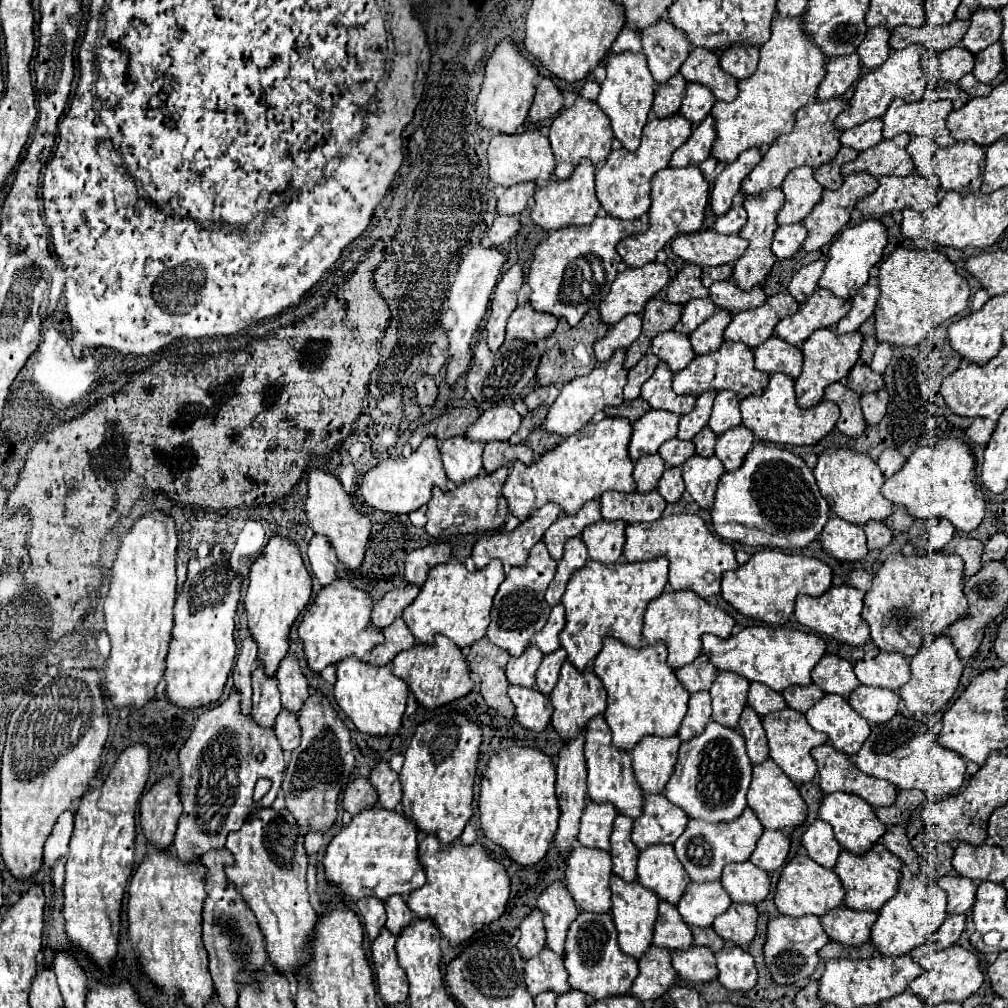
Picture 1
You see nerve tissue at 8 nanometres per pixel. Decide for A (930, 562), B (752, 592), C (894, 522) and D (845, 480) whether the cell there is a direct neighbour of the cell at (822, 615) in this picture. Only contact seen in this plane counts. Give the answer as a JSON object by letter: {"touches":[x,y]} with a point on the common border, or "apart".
{"A":{"touches":[863,618]},"B":{"touches":[808,596]},"C":"apart","D":"apart"}

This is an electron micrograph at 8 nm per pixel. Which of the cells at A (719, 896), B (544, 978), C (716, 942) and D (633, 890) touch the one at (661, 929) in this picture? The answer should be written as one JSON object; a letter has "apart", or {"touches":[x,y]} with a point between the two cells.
{"A":{"touches":[681,917]},"B":"apart","C":{"touches":[692,935]},"D":{"touches":[655,922]}}

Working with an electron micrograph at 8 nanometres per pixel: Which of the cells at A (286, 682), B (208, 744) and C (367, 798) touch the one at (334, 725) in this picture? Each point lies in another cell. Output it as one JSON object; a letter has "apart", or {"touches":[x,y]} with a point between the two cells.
{"A":{"touches":[304,702]},"B":{"touches":[283,777]},"C":{"touches":[349,783]}}

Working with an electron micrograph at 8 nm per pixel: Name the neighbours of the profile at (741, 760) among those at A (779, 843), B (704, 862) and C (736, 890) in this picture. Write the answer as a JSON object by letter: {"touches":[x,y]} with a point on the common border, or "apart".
{"A":"apart","B":{"touches":[718,822]},"C":"apart"}

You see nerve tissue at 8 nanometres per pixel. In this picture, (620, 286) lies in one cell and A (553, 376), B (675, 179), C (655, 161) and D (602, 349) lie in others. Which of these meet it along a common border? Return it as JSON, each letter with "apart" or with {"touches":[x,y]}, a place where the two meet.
{"A":{"touches":[601,319]},"B":{"touches":[639,266]},"C":"apart","D":{"touches":[623,317]}}

